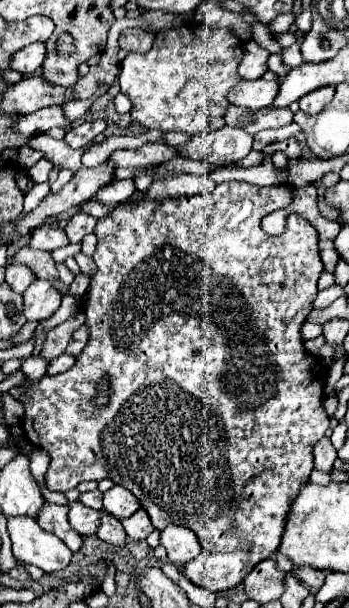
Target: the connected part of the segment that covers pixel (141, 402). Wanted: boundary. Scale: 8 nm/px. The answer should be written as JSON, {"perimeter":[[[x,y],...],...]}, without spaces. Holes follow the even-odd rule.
{"perimeter":[[[222,182],[210,194],[178,196],[178,198],[142,198],[136,202],[118,204],[108,216],[100,218],[94,234],[98,246],[94,252],[94,262],[98,266],[96,274],[90,278],[88,292],[84,296],[86,326],[90,332],[88,344],[76,356],[76,366],[58,376],[44,376],[34,384],[24,398],[26,416],[24,432],[28,440],[44,448],[50,456],[50,468],[46,472],[46,486],[54,492],[66,492],[76,488],[84,480],[104,480],[110,478],[114,484],[126,486],[140,500],[142,508],[156,522],[178,522],[182,526],[200,526],[202,552],[192,562],[184,564],[182,574],[194,584],[206,588],[208,592],[220,592],[238,586],[248,570],[270,558],[280,544],[280,534],[284,528],[284,518],[288,514],[292,498],[298,494],[300,486],[308,482],[312,464],[312,450],[316,442],[328,430],[328,414],[322,408],[324,396],[324,374],[326,366],[304,350],[302,324],[316,300],[316,282],[322,272],[322,260],[318,256],[318,234],[316,230],[296,212],[288,216],[288,226],[282,236],[268,236],[262,230],[262,218],[278,208],[288,208],[292,204],[292,186],[278,184],[274,188],[258,188],[248,182]],[[102,376],[110,378],[110,404],[104,410],[94,408],[92,398],[96,396],[96,384]]]}

